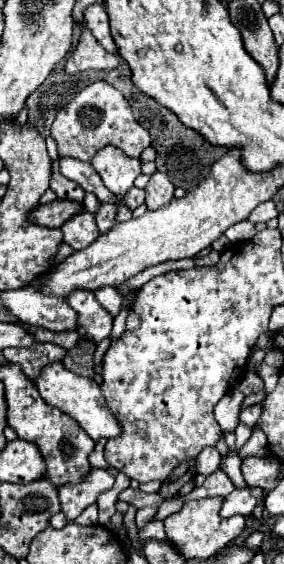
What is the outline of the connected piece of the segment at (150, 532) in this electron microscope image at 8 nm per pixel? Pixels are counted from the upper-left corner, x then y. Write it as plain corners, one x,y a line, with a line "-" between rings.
152,521
144,528
138,531
140,544
143,546
146,540
158,539
163,540
166,538
163,521

